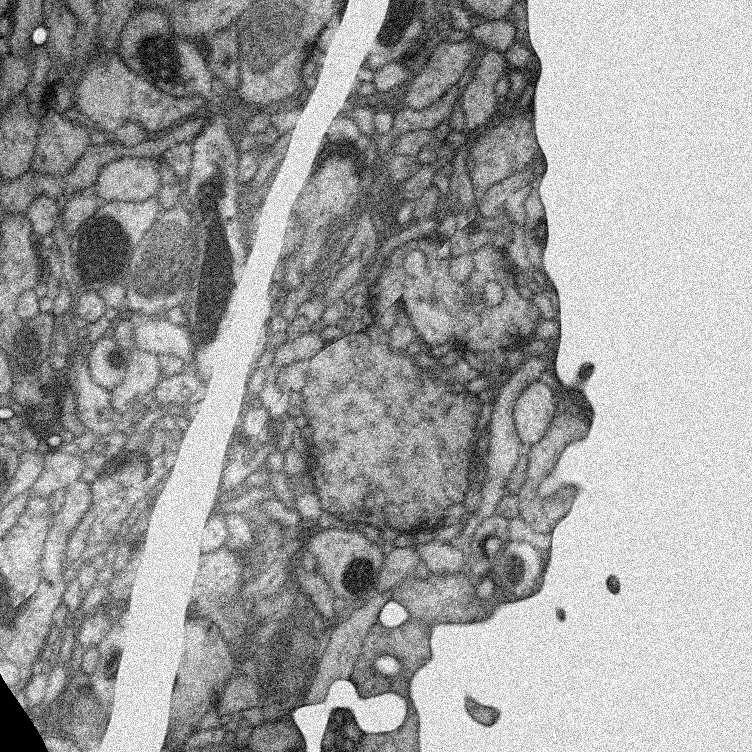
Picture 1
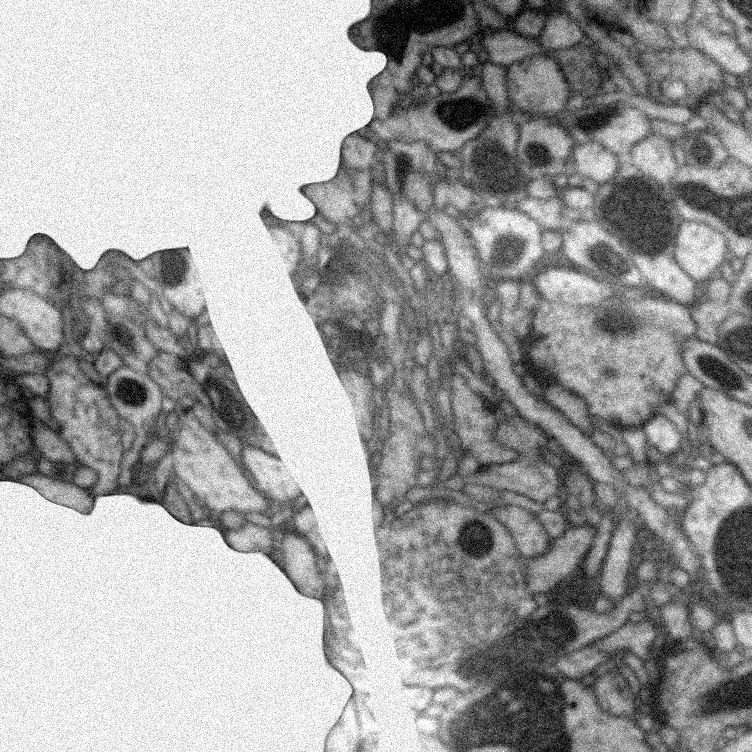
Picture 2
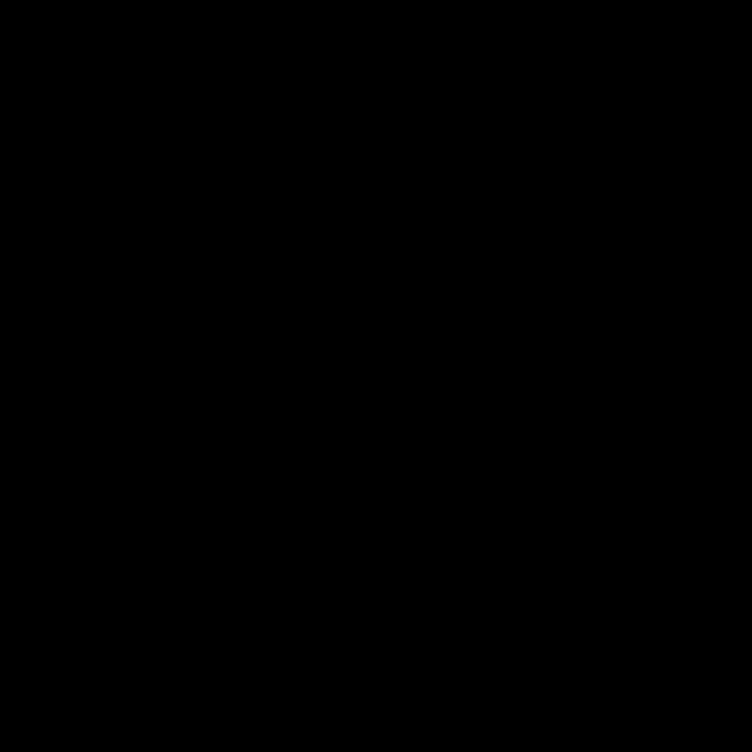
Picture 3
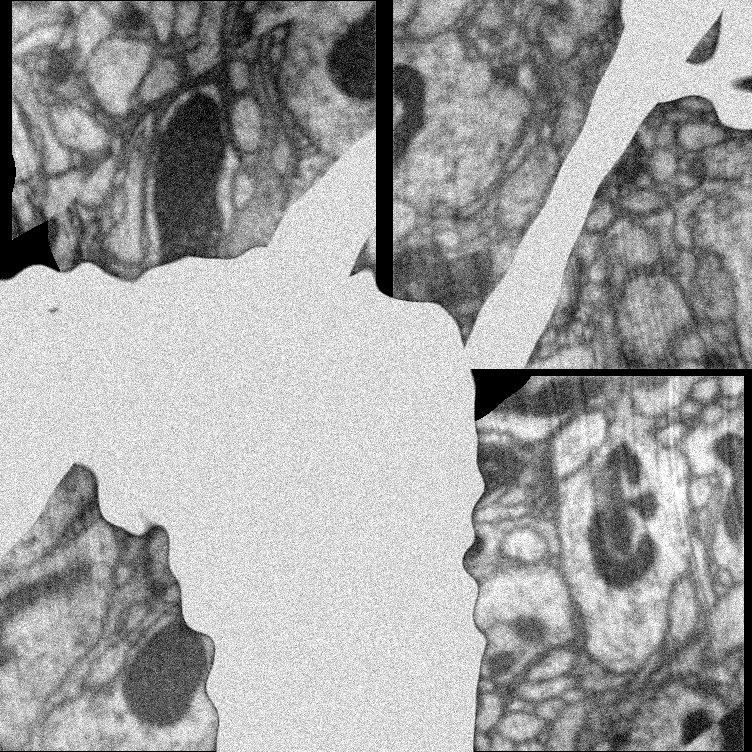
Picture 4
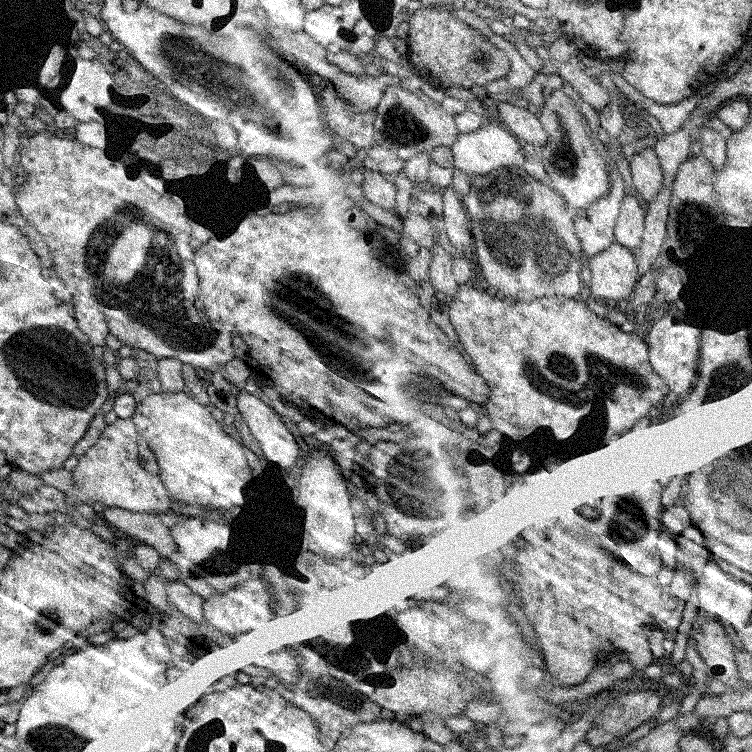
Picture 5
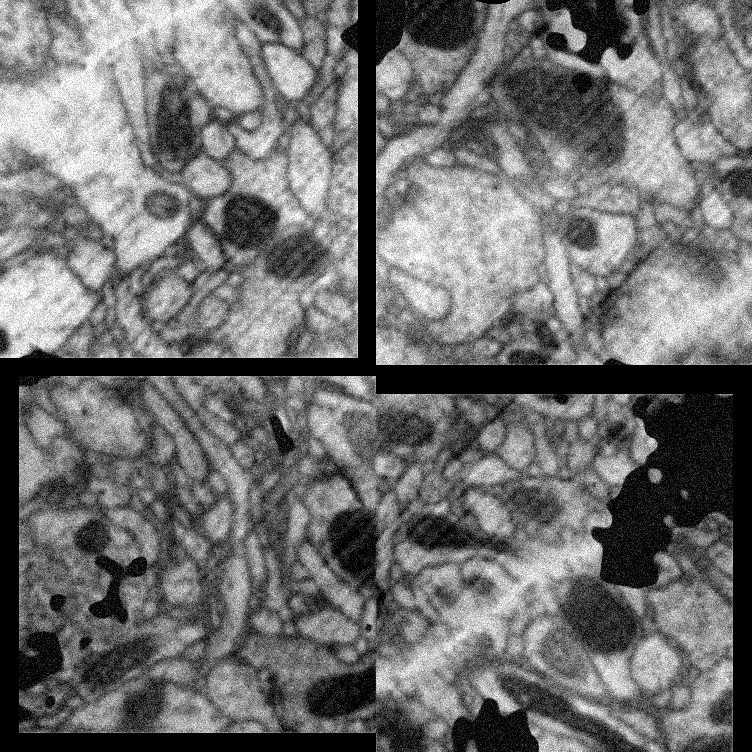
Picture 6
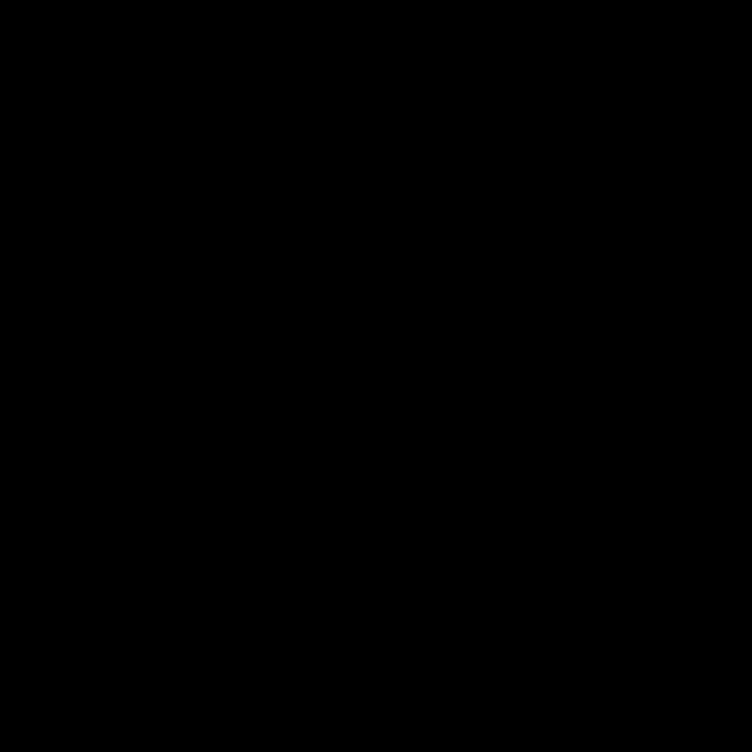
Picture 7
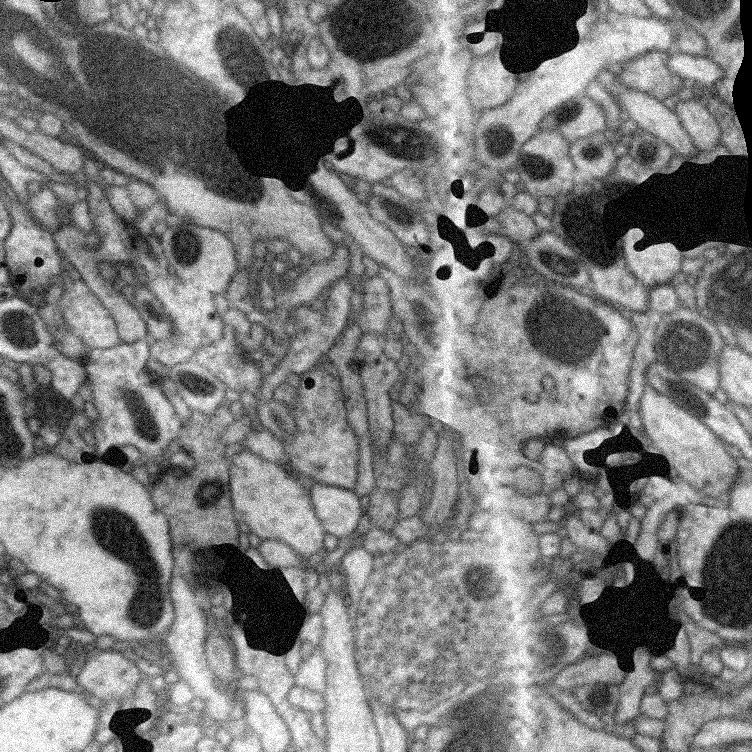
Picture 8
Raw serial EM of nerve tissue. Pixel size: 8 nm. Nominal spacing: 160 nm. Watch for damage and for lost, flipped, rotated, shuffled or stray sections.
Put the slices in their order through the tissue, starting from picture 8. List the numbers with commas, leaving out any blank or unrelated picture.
8, 2, 6, 1, 5, 4

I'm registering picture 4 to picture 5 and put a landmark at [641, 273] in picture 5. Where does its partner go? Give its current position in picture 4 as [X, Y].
[505, 519]

